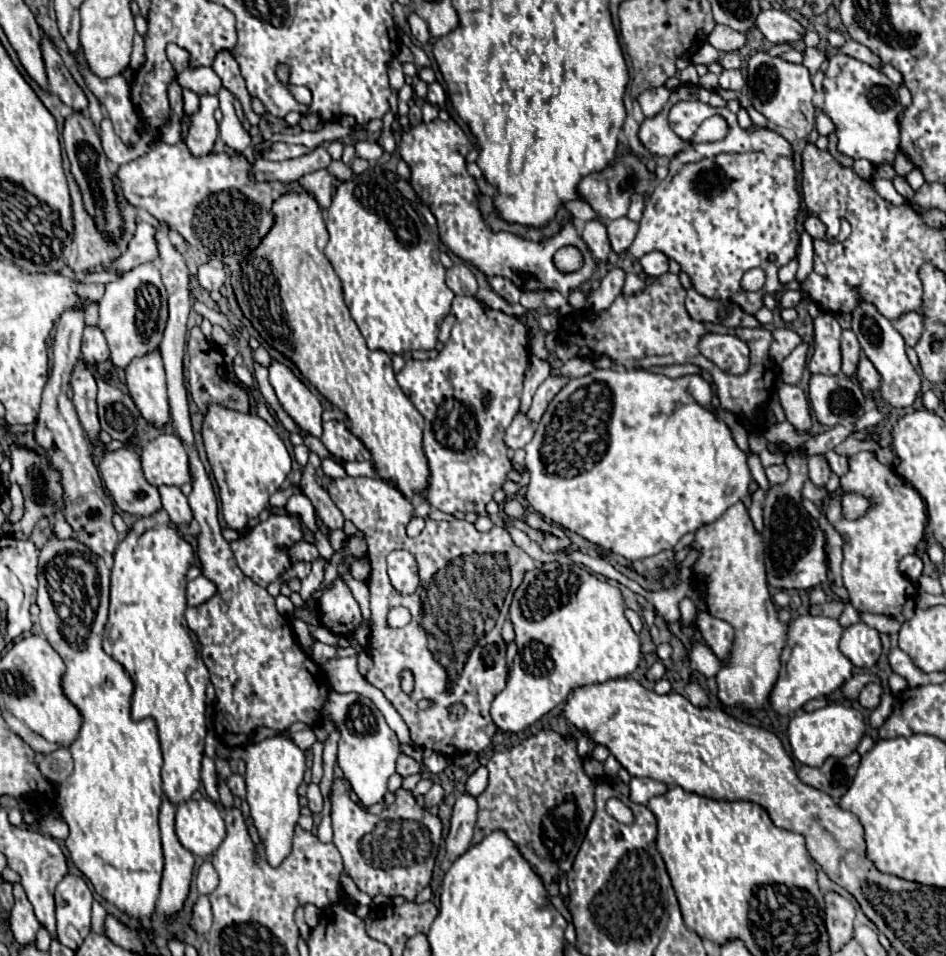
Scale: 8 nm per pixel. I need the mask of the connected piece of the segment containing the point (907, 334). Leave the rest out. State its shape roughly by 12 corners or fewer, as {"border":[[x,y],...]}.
{"border":[[910,312],[894,320],[906,346],[916,346],[924,332],[924,322]]}

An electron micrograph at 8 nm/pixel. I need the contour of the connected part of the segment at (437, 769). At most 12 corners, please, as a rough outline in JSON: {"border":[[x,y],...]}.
{"border":[[434,752],[422,764],[428,772],[440,774],[448,766],[446,756]]}

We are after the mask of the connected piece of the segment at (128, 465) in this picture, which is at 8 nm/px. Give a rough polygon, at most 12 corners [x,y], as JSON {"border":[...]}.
{"border":[[128,448],[106,450],[100,476],[114,504],[134,516],[162,508],[158,488]]}

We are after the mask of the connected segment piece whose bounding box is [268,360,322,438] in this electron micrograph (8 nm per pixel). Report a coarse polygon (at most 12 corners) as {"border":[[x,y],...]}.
{"border":[[272,360],[270,384],[286,414],[322,436],[322,404],[294,372]]}

